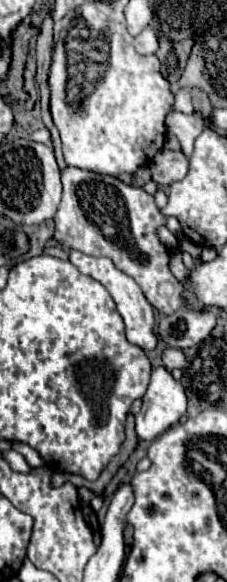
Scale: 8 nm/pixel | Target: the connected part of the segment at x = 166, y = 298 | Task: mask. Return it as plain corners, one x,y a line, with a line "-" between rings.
66,167
66,171
62,173
62,185
64,185
62,203
60,203
58,213
54,217
54,221
56,221
54,239
58,243
62,243
62,247
78,249
78,251
82,251
86,255
94,255
94,257
110,257
120,271
130,275
140,285
140,289
144,291
144,297
162,315
170,315
170,313
178,311
182,305
188,303
182,297
182,289
184,289
182,283
168,269
170,251
160,243
160,239
156,235
156,229
166,223
166,217
156,207
154,197
150,197
144,189
122,183
116,177
96,175
96,173
90,173
90,171
76,169
76,167

